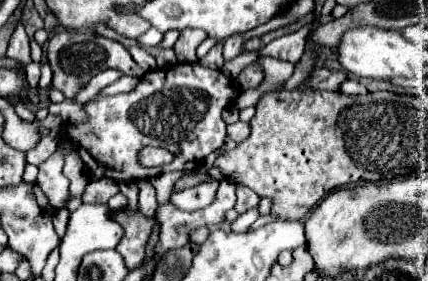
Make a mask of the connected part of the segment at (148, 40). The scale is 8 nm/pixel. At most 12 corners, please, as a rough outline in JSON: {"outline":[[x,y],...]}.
{"outline":[[151,26],[137,38],[143,46],[155,46],[163,34]]}

